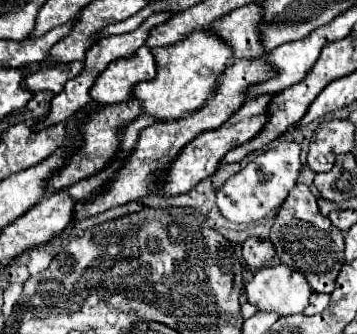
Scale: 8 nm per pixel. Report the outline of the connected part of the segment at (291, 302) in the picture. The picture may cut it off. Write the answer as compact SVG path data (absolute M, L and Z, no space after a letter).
M287 264L265 266L245 284L245 294L259 310L271 310L279 316L299 314L307 308L313 288L307 278Z

